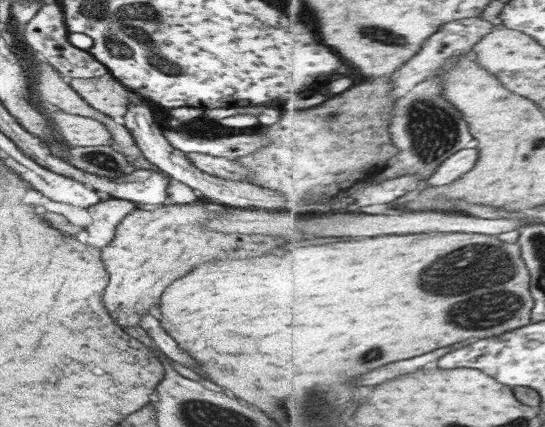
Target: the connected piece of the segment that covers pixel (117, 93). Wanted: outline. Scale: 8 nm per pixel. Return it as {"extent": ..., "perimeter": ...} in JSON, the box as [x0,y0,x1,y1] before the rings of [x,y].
{"extent":[69,73,128,119],"perimeter":[[[110,73],[94,78],[73,78],[69,85],[94,110],[111,119],[126,112],[128,90]]]}

